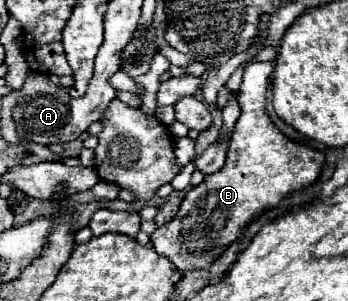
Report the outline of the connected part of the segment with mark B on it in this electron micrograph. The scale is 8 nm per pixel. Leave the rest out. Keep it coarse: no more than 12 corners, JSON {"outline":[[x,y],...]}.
{"outline":[[274,62],[246,66],[224,168],[150,236],[208,268],[264,210],[314,184],[324,154],[266,112]]}

